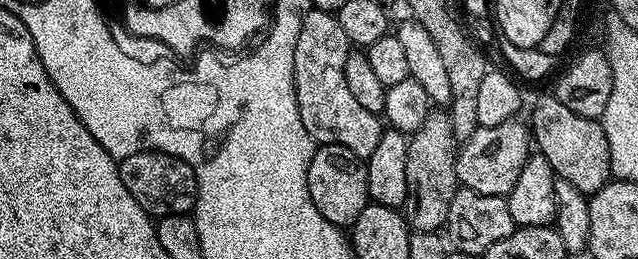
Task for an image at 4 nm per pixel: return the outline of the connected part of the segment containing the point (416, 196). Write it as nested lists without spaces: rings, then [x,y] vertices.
[[[440,109],[429,110],[422,125],[407,136],[406,201],[402,208],[404,220],[412,231],[439,232],[447,224],[450,201],[458,189],[456,182],[456,153],[458,144],[452,132],[452,122]]]

